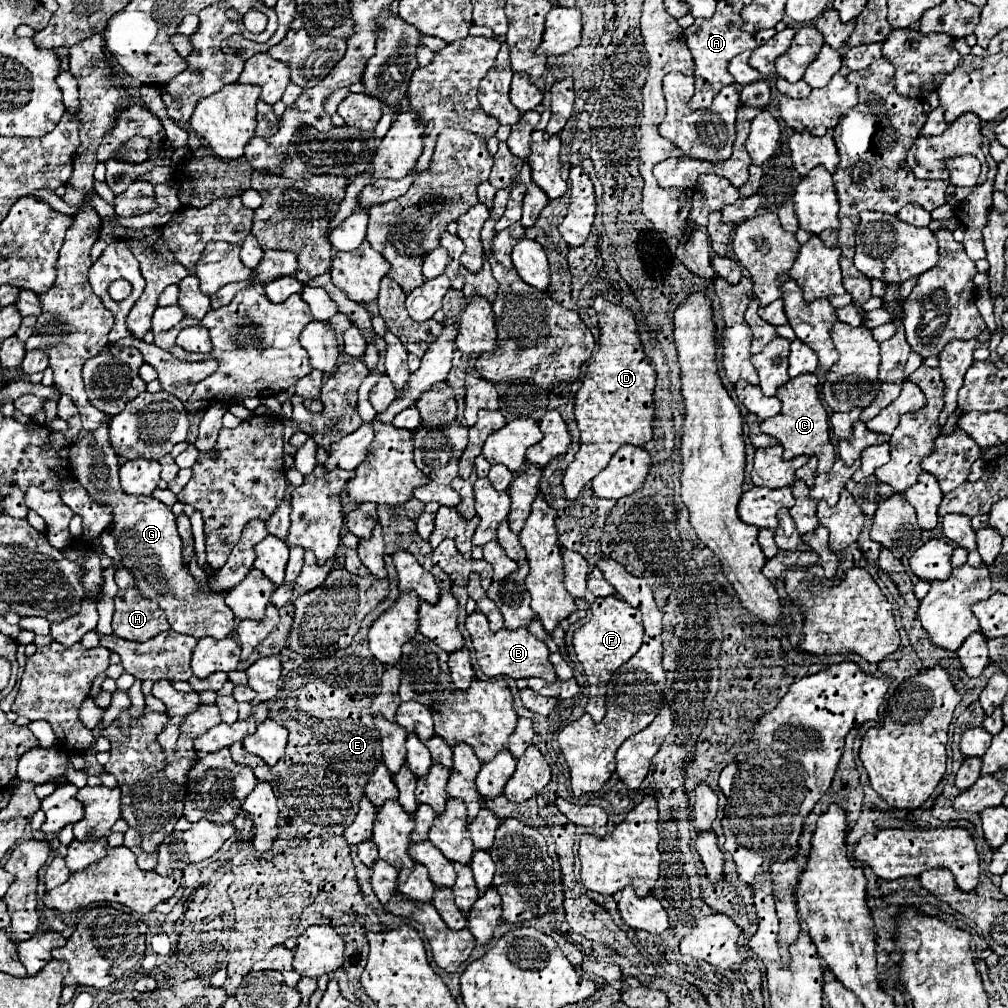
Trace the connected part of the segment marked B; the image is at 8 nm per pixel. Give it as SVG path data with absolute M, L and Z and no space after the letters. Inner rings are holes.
M471 613L465 621L465 629L471 635L473 641L473 649L477 655L477 663L481 667L481 671L487 677L501 677L507 675L511 679L529 679L529 677L541 677L549 683L553 683L557 679L553 665L549 663L549 649L543 641L535 639L527 629L517 629L517 631L509 631L509 629L501 629L497 633L493 633L489 629L487 617L483 613Z

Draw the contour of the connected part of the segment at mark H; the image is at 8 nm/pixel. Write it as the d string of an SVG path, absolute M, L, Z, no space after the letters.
M137 587L117 591L113 615L113 631L117 637L127 641L149 641L169 629L171 625L165 611L155 601L145 599Z

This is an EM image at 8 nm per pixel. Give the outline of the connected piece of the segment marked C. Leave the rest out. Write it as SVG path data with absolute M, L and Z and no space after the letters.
M805 373L801 377L789 379L781 389L777 389L775 397L781 401L783 409L779 415L765 419L761 423L761 431L767 435L773 435L779 445L783 447L783 459L789 461L797 455L815 455L819 459L819 471L829 473L829 469L835 463L835 451L829 441L829 415L819 399L817 389L817 377L813 373Z

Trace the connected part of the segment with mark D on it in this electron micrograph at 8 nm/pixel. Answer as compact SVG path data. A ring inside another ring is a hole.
M595 297L593 307L599 317L601 337L593 363L587 367L583 387L575 397L575 419L581 431L581 447L563 477L567 499L577 499L581 489L607 467L609 459L621 445L629 443L641 447L653 437L653 389L657 373L643 351L637 321L629 309L613 305L603 297Z

